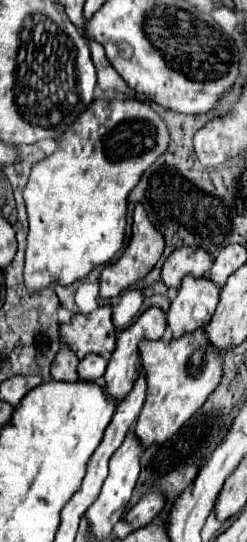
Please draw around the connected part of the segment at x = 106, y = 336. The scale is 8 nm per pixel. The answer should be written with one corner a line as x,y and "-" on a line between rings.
104,304
90,314
74,314
70,324
60,324
60,336
78,358
86,354
110,354
116,348
112,306

